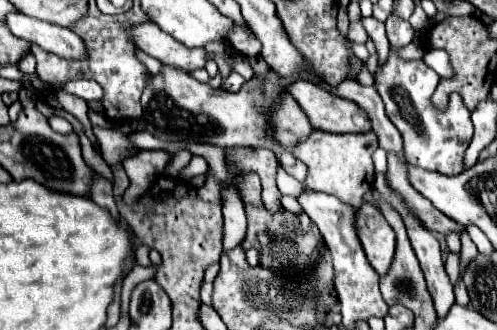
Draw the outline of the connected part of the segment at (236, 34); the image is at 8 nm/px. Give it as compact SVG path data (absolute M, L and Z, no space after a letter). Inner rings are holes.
M233 25L233 29L227 33L227 43L239 51L241 55L259 55L261 53L261 43L259 41L251 41L251 29L242 27L241 25Z

